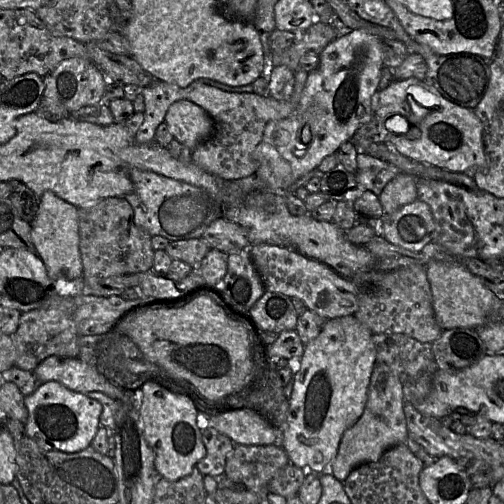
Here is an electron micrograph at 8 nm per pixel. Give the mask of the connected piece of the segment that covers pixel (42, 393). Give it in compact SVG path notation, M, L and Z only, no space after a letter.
M57 382L39 383L32 394L24 397L24 404L27 409L25 433L44 450L80 452L91 445L100 427L102 405L97 400L73 392Z

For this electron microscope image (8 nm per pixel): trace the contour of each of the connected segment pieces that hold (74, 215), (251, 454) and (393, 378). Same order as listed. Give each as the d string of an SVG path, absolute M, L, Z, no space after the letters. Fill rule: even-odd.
M45 191L39 198L38 210L31 222L30 236L33 249L43 261L48 276L57 282L66 282L65 286L78 284L83 269L79 249L78 208L53 192Z
M236 444L226 459L224 475L253 493L267 496L270 480L289 463L284 449L275 444Z
M376 362L364 412L357 422L344 432L330 465L331 474L343 483L360 464L377 461L387 449L406 443L408 432L403 406L404 394L400 379L386 364Z

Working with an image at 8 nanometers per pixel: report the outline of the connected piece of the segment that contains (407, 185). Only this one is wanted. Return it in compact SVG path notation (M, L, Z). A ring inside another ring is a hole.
M399 174L393 178L382 190L379 201L384 215L392 214L401 207L418 199L417 178L409 174Z

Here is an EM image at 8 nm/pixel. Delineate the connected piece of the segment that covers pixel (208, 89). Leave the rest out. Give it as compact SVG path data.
M309 52L302 57L294 71L293 94L287 101L278 101L258 93L228 92L209 85L198 85L192 89L187 100L202 107L214 121L212 136L191 150L192 161L202 170L225 181L255 174L256 147L262 140L266 125L270 121L285 119L296 111L308 75L319 66L319 62L319 54L315 52Z

